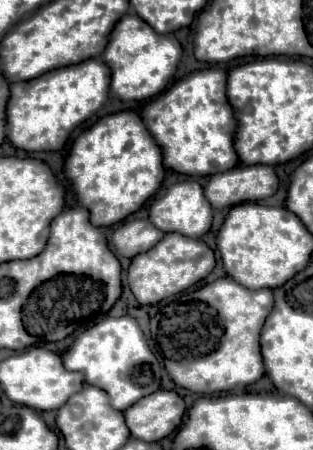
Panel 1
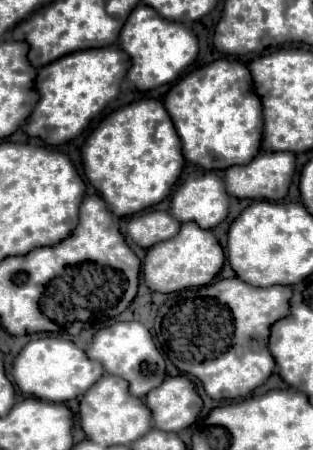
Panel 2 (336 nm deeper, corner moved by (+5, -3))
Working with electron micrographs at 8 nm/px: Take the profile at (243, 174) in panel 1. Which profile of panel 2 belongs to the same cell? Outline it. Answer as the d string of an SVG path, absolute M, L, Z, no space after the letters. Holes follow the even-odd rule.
M263 151L245 167L229 167L225 173L225 187L229 195L239 199L267 199L281 201L291 185L295 173L295 153L291 151Z

